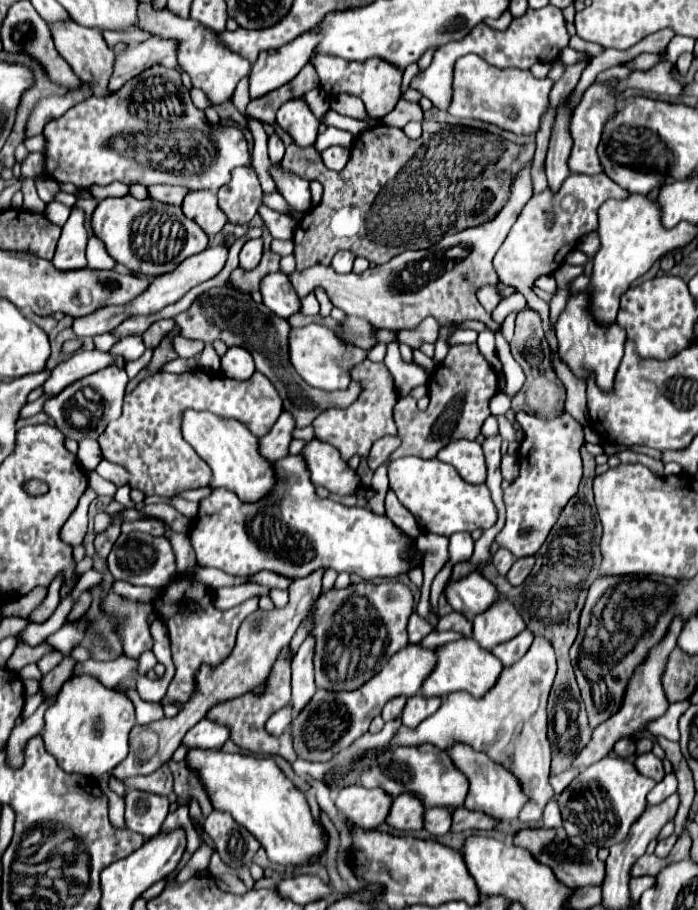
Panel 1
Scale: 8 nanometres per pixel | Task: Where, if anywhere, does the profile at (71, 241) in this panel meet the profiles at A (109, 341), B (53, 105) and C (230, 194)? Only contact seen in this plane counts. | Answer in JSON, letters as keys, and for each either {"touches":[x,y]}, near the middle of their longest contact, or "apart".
{"A":"apart","B":"apart","C":"apart"}

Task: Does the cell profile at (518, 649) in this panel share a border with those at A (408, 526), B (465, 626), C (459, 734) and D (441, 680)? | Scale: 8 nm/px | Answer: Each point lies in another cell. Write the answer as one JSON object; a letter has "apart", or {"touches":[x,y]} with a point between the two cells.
{"A":"apart","B":"apart","C":{"touches":[523,655]},"D":{"touches":[498,658]}}

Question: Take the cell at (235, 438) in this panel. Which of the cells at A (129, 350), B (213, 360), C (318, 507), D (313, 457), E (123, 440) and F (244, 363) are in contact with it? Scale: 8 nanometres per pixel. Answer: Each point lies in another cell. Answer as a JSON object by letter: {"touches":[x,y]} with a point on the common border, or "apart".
{"A":"apart","B":"apart","C":{"touches":[239,496]},"D":"apart","E":{"touches":[219,416]},"F":"apart"}

